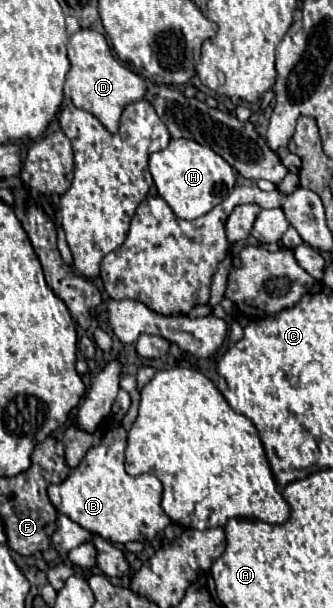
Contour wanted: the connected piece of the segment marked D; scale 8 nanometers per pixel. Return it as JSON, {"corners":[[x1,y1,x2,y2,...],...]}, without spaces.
{"corners":[[81,29,81,31,73,33,69,37,67,51,69,51,71,69,66,75,64,95,73,101,75,107,93,113,105,125,105,129,109,133,117,133,119,117,121,117,125,105,131,105,145,97,143,77,133,73,125,65,121,65,111,55,107,39,93,29]]}

